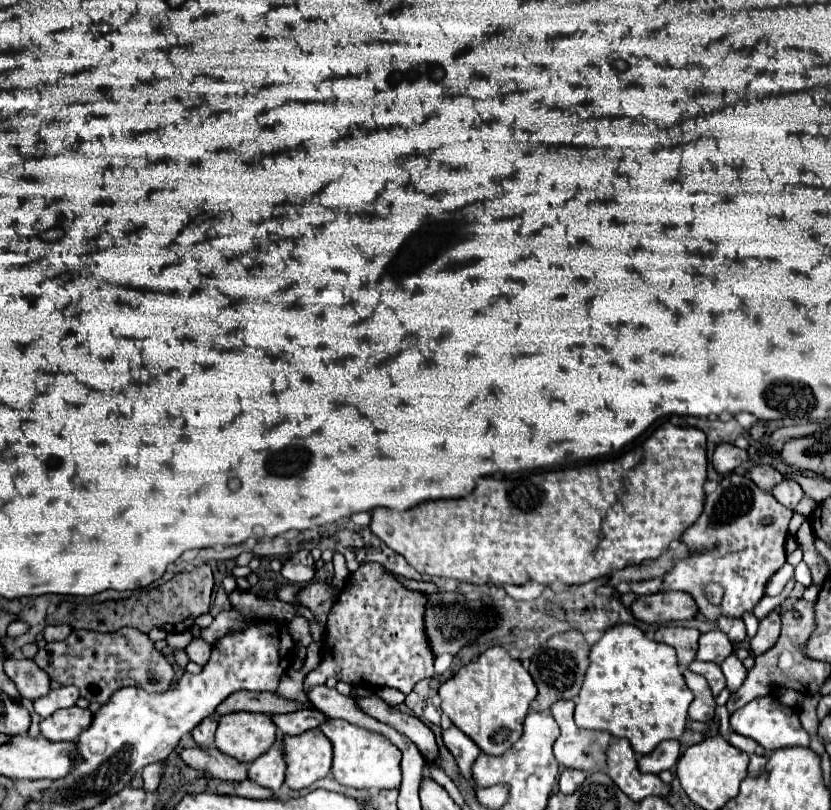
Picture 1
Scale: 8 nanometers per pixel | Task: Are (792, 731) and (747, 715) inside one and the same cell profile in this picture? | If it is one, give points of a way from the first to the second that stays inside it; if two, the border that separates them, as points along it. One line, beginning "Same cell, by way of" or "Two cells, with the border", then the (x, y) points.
Same cell, by way of (785, 730), (775, 730), (765, 720)

